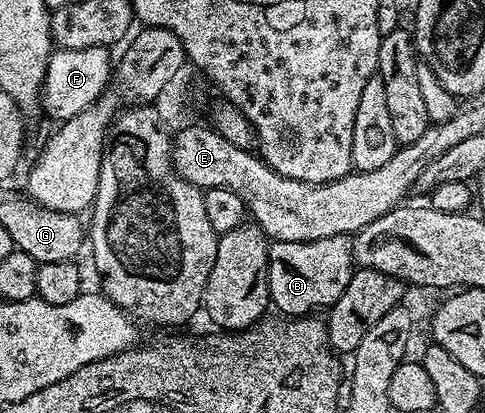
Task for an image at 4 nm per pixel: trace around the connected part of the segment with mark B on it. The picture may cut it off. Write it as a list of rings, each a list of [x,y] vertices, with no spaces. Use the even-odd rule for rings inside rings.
[[[345,234],[311,242],[270,242],[269,247],[270,301],[275,311],[286,314],[282,316],[310,316],[334,306],[356,269],[354,243]]]

